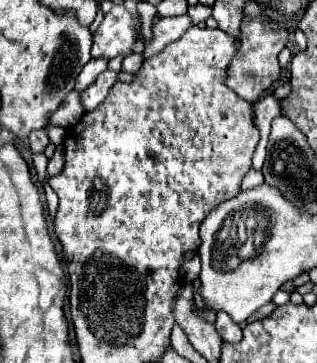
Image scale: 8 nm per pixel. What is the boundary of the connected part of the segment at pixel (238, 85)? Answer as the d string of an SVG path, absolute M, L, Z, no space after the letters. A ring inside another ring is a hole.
M244 17L242 21L242 35L238 41L238 51L228 67L228 79L226 85L248 103L256 103L268 89L270 85L280 77L280 65L278 65L278 53L286 47L288 31L274 23L274 21L264 21L260 17Z

